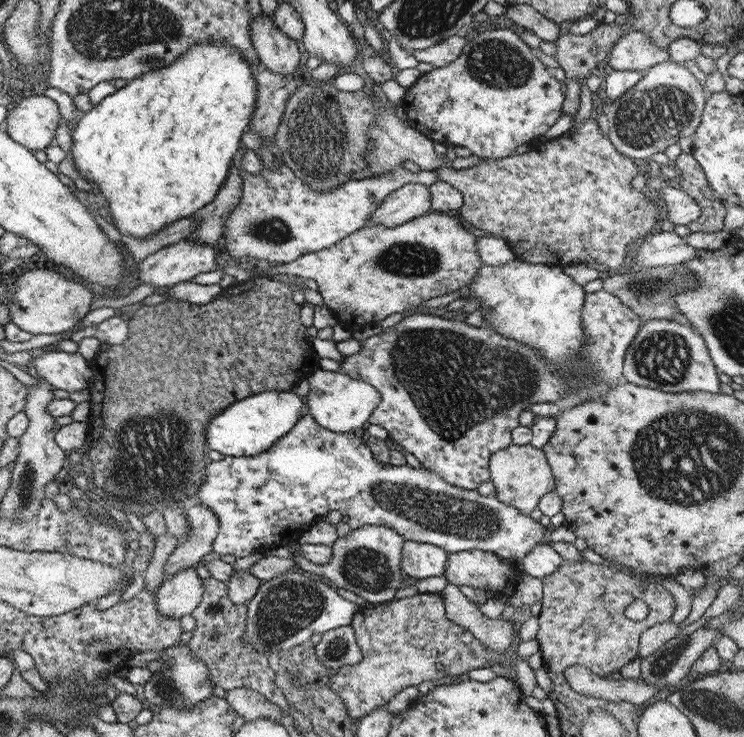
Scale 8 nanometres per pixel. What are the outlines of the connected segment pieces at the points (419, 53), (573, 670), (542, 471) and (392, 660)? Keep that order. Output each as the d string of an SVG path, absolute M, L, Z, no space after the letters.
M461 33L424 48L424 50L412 50L411 53L420 63L428 63L433 68L441 68L454 62L461 54L461 50L467 44L466 38L463 37L463 33Z
M582 665L567 666L564 677L574 691L604 699L604 701L628 701L636 706L660 692L660 685L646 683L644 679L614 680L602 678Z
M531 444L510 445L497 450L490 457L490 481L496 488L495 498L502 504L515 510L519 514L529 516L536 510L542 496L555 491L555 479L543 449Z
M420 592L414 596L362 607L349 625L354 629L355 639L363 654L362 660L353 665L342 666L332 678L332 689L342 697L348 715L360 720L376 707L384 707L393 696L407 686L417 686L426 680L442 681L444 677L467 674L473 668L497 667L504 660L504 652L482 644L472 632L449 620L446 613L446 598L439 593Z

